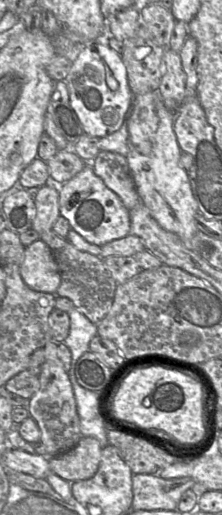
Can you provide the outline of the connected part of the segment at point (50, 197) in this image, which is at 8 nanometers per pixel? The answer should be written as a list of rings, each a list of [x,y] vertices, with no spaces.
[[[48,183],[33,192],[36,206],[36,216],[32,228],[39,235],[51,231],[56,220],[60,217],[59,188]]]

